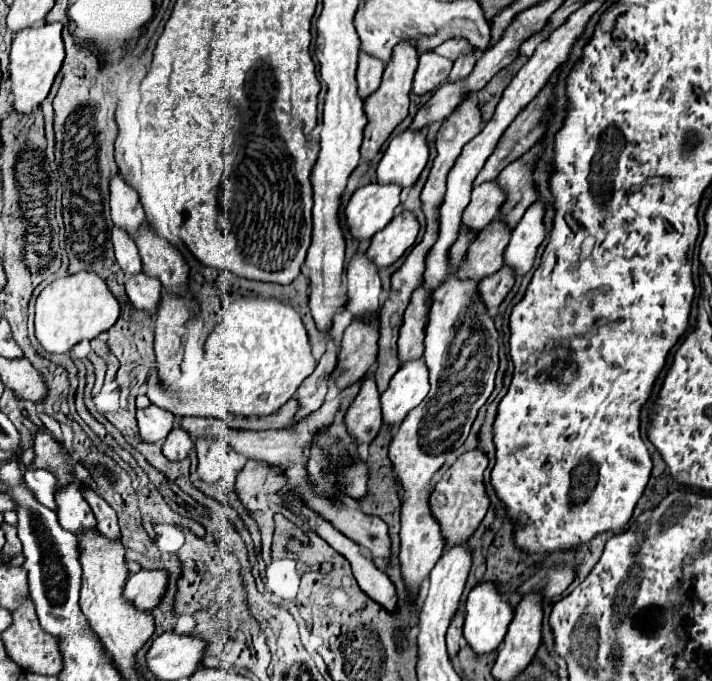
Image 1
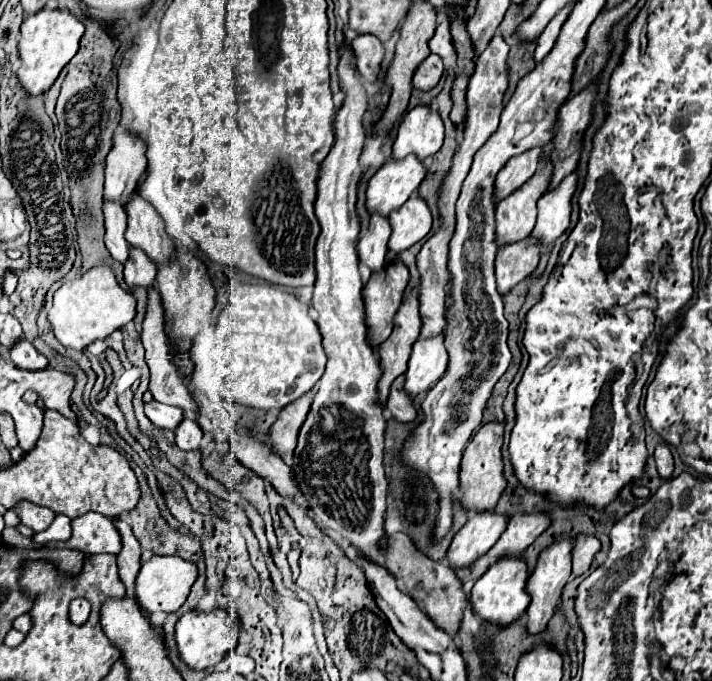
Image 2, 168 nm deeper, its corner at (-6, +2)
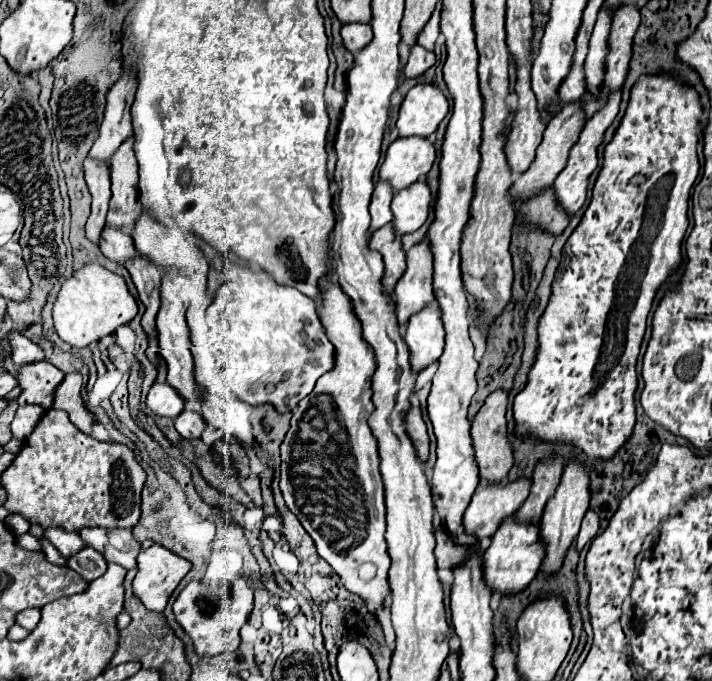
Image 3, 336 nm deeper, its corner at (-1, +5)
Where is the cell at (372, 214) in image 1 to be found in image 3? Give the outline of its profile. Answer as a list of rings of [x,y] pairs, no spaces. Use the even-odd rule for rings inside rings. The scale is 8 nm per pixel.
[[[410,136],[390,144],[386,158],[378,170],[378,178],[388,182],[394,192],[424,180],[436,160],[436,150],[430,140]]]

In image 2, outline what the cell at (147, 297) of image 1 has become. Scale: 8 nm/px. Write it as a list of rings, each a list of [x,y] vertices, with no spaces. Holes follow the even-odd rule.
[[[131,247],[129,259],[125,261],[125,283],[129,287],[137,285],[137,287],[151,287],[155,283],[155,275],[157,275],[157,265],[137,247]]]

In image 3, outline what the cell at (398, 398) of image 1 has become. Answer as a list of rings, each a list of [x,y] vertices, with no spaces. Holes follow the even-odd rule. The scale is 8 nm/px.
[[[430,302],[408,320],[404,340],[410,348],[410,364],[414,372],[420,372],[440,360],[444,352],[444,328],[436,302]]]

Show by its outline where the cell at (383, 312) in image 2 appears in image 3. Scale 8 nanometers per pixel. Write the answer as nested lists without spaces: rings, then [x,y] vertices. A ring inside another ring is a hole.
[[[386,224],[378,232],[374,232],[374,236],[370,238],[370,250],[376,250],[382,254],[384,258],[382,286],[386,292],[392,292],[406,268],[406,254],[402,250],[400,240],[392,232],[392,224]]]

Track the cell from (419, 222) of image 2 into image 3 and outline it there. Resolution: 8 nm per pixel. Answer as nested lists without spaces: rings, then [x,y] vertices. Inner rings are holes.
[[[416,182],[412,188],[400,190],[394,194],[392,200],[392,212],[394,212],[394,232],[396,236],[404,236],[410,232],[416,232],[428,218],[430,210],[430,188],[426,182]]]

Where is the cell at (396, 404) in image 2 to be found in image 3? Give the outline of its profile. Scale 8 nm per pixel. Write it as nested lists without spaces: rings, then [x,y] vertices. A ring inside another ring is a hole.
[[[412,404],[410,410],[404,414],[404,428],[416,448],[418,458],[428,460],[428,434],[426,434],[426,424],[422,420],[422,412],[418,404]]]

